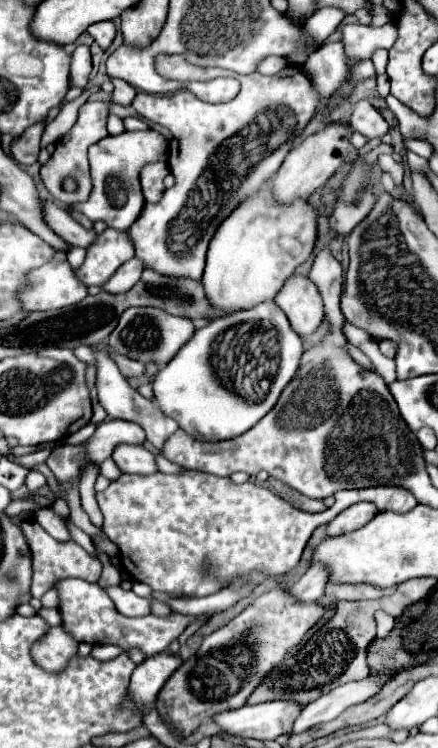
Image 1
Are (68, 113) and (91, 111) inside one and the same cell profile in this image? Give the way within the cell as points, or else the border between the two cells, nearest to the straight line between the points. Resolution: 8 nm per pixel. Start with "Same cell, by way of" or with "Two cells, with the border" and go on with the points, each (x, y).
Two cells, with the border (54, 146), (62, 136), (66, 136), (70, 132), (72, 126), (76, 124), (76, 120), (78, 120), (80, 106), (83, 106), (88, 101)

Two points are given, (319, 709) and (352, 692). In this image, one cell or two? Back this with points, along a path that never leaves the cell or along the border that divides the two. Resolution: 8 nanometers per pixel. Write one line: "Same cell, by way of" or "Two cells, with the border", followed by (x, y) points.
Same cell, by way of (321, 707)

